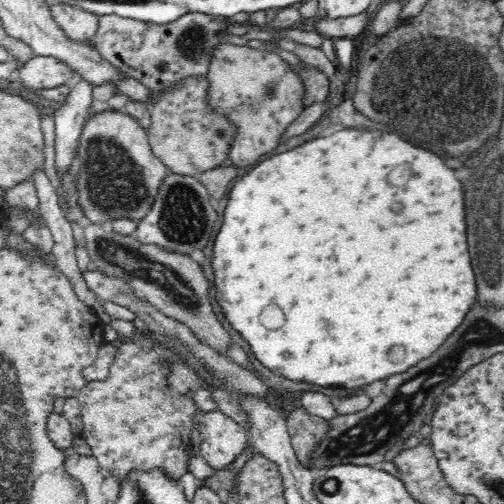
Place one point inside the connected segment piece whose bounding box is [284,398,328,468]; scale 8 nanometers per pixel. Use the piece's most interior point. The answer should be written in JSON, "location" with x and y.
{"location":[305,430]}

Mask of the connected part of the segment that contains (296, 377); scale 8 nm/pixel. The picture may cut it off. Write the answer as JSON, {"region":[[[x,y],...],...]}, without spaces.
{"region":[[[340,130],[332,136],[304,142],[298,148],[274,154],[272,158],[260,162],[244,178],[236,180],[228,192],[222,228],[218,230],[212,244],[210,268],[214,300],[230,328],[236,330],[240,338],[250,346],[254,358],[262,366],[272,370],[276,376],[284,376],[292,382],[304,382],[322,388],[330,386],[356,390],[368,386],[374,380],[384,380],[389,376],[406,372],[412,364],[418,364],[426,356],[434,354],[438,346],[448,338],[448,334],[462,322],[466,310],[474,302],[476,286],[466,248],[466,224],[462,210],[462,190],[454,172],[446,168],[434,154],[414,148],[398,136],[384,132]]]}

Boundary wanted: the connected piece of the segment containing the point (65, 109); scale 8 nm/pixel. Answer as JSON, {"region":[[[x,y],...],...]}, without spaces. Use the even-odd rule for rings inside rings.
{"region":[[[88,80],[76,82],[64,100],[52,111],[55,121],[55,167],[65,171],[77,158],[77,138],[82,130],[88,108],[92,106],[93,86]]]}

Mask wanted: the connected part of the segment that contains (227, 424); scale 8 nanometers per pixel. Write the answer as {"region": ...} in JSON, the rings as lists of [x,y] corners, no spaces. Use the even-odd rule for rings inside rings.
{"region":[[[220,410],[199,415],[199,454],[214,470],[228,467],[246,448],[245,428]]]}

